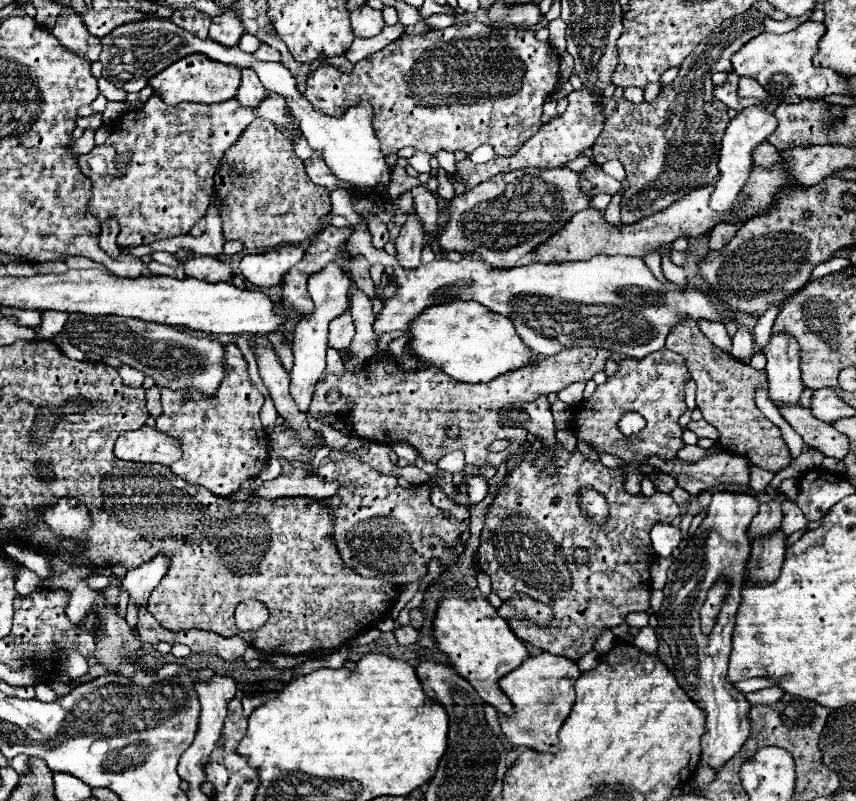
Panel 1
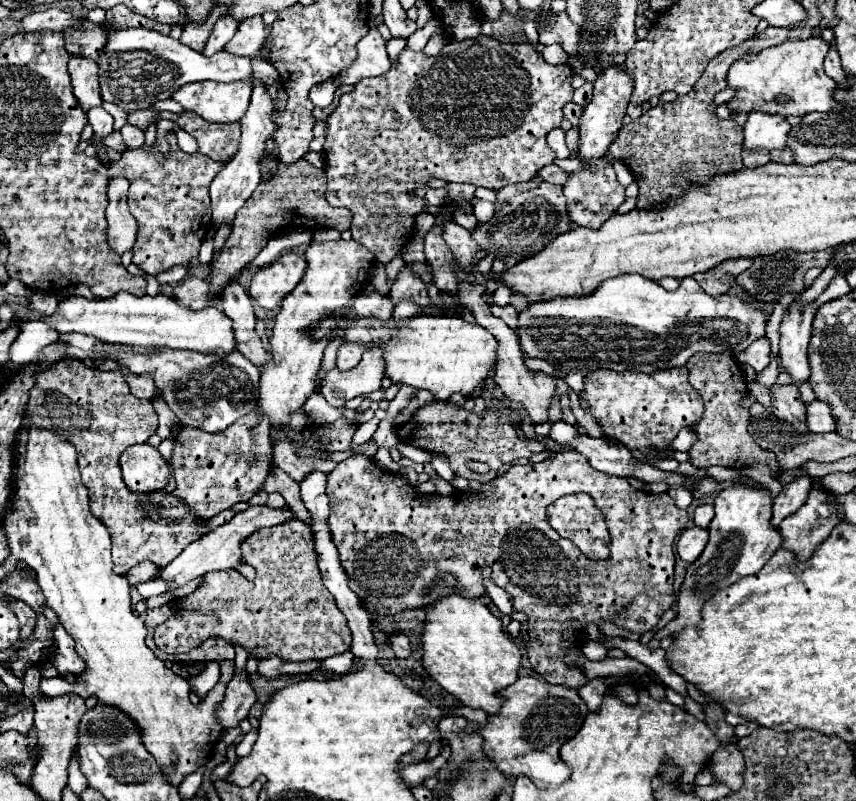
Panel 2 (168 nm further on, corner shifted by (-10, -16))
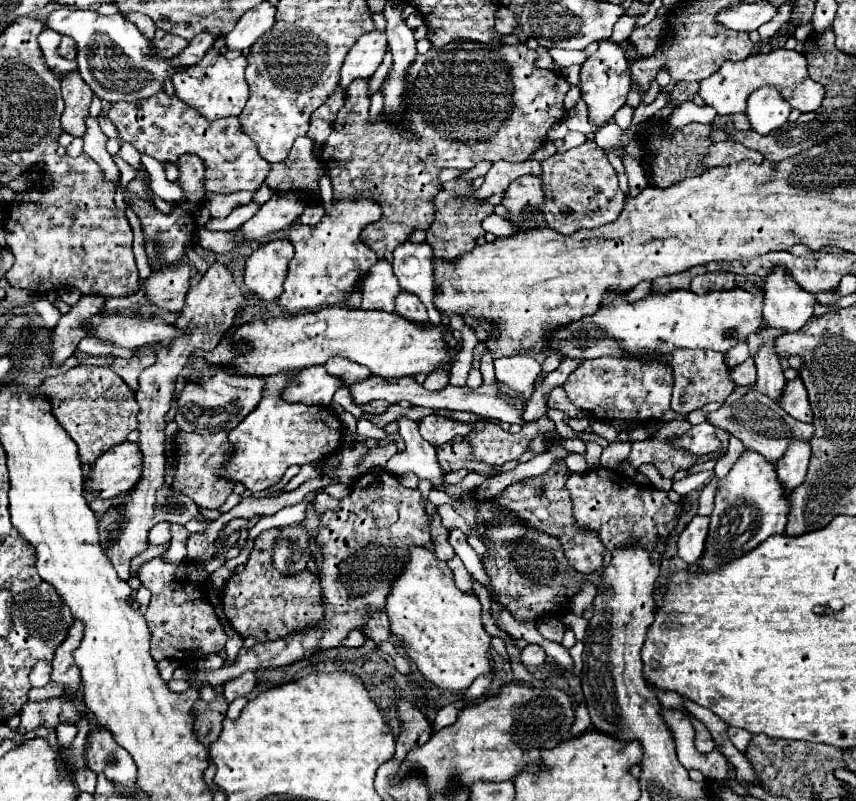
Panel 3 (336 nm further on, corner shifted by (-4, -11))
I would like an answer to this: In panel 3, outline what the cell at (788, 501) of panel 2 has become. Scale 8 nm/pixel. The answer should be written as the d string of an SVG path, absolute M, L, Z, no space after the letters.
M795 439L793 443L789 443L783 457L775 463L777 465L777 475L779 475L787 493L791 493L797 485L803 483L803 479L807 475L809 457L811 457L809 441Z

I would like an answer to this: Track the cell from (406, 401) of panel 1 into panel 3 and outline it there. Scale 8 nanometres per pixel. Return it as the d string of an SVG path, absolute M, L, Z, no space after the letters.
M477 423L479 431L469 435L467 439L473 445L473 455L477 461L487 465L505 465L509 461L517 461L529 447L529 439L537 435L543 427L523 427L517 435L503 431L495 423Z

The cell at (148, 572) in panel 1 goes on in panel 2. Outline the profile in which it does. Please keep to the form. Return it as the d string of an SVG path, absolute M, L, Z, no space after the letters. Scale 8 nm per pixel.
M261 504L261 506L249 506L247 510L243 512L237 512L227 524L203 534L199 540L191 542L173 562L169 562L163 570L161 570L161 576L159 580L163 580L169 590L167 592L173 592L181 586L185 586L187 582L199 578L201 574L205 572L211 572L211 570L225 570L225 568L235 568L239 564L239 558L241 558L241 552L239 552L239 544L245 540L247 534L259 530L259 528L265 528L265 526L277 526L285 520L291 520L293 518L293 510L289 506L285 508L271 508L267 504Z

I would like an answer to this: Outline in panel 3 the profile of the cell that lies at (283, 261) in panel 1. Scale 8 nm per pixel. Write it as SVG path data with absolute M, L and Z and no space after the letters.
M287 239L271 241L255 249L245 261L245 285L263 301L277 299L283 291L283 279L289 261L293 259L293 245Z

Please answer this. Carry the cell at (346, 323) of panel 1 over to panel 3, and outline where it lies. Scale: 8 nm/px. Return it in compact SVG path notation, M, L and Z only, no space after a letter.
M329 359L325 363L325 371L329 371L331 377L337 377L343 385L365 381L371 375L367 367L349 361L349 359Z

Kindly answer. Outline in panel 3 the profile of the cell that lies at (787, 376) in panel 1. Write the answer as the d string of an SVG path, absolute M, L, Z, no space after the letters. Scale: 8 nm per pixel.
M783 265L773 267L773 271L763 277L763 289L763 317L769 327L779 327L793 333L811 319L815 297L801 291Z

